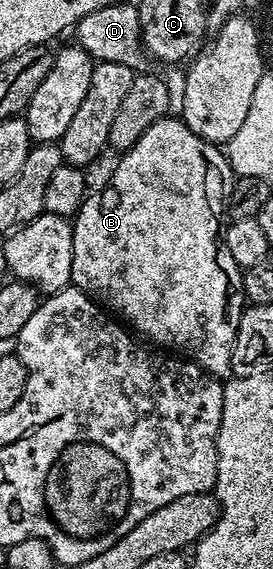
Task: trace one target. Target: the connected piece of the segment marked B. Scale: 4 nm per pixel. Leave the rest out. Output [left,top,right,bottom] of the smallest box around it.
[72,116,246,379]

